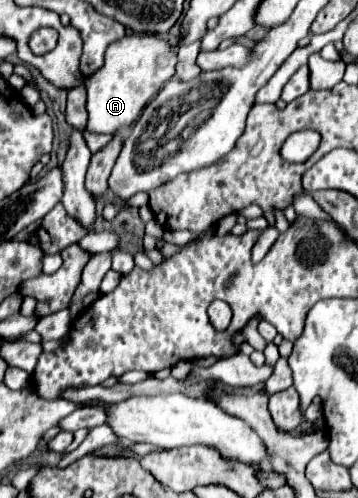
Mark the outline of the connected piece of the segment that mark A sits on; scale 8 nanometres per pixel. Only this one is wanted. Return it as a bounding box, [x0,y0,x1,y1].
[84,34,178,134]

